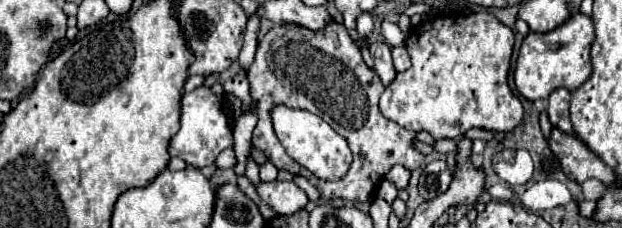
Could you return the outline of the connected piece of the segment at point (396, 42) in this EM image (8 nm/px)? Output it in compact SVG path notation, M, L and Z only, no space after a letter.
M386 20L381 24L381 33L385 42L392 47L404 45L407 38L407 36L401 32L397 24Z

